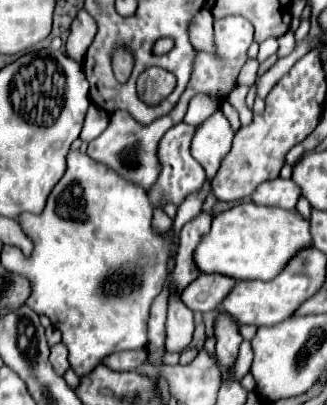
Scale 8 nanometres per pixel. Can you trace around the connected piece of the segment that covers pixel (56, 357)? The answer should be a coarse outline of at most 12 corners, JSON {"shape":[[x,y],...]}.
{"shape":[[51,348],[51,364],[59,376],[69,370],[67,348]]}

